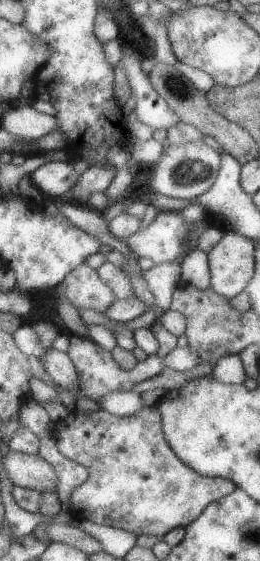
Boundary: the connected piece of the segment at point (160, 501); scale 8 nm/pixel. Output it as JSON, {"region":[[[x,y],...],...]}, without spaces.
{"region":[[[154,405],[144,406],[140,411],[124,417],[115,416],[106,410],[87,413],[69,408],[57,415],[51,436],[64,457],[87,469],[86,481],[72,490],[72,516],[132,532],[137,537],[146,534],[161,538],[177,527],[185,528],[208,504],[237,488],[233,481],[200,475],[180,461],[164,439],[160,414]]]}

